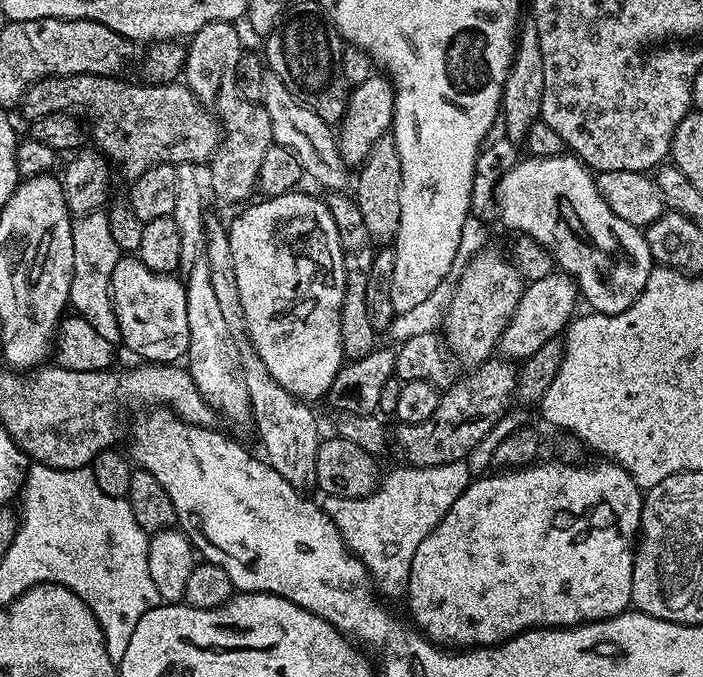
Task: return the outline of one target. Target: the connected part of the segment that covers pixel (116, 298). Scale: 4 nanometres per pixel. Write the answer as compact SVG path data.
M121 255L114 274L110 274L112 309L118 318L123 347L128 347L141 361L150 364L176 364L183 361L190 346L190 321L186 319L186 290L184 280L167 272L155 272L140 261L139 255Z

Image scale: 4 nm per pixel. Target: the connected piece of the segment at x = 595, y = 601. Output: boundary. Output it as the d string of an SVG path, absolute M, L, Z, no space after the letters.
M535 462L529 464L528 467L497 471L497 480L473 479L472 483L468 485L468 489L458 498L458 502L454 502L451 510L440 519L436 529L426 538L422 538L422 546L418 546L418 550L414 554L414 562L410 566L410 578L408 579L406 597L408 596L408 608L412 611L411 623L419 628L429 640L441 646L495 646L503 644L505 640L511 640L513 636L519 636L521 632L526 632L530 628L575 628L578 624L593 624L596 620L609 620L611 616L617 616L629 611L632 604L632 561L640 531L640 512L644 509L642 489L635 484L634 478L630 478L630 474L626 474L626 470L622 470L622 466L617 464L611 462L599 462L600 464L564 463L568 464L541 464L541 462Z

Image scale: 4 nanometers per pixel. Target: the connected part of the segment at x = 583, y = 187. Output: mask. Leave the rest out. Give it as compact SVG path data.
M561 154L521 159L499 179L495 199L499 219L516 230L515 233L530 237L551 253L563 273L576 276L577 289L593 311L603 316L622 313L637 301L638 295L645 289L654 261L643 231L610 210L597 188L595 175L575 156Z

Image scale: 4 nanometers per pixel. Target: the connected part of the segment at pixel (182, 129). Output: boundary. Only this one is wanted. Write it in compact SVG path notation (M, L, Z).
M48 76L26 90L18 111L28 122L49 116L51 112L75 110L85 112L92 123L92 140L97 149L113 165L117 164L128 178L141 176L150 166L159 164L194 164L211 161L212 155L220 144L222 135L220 121L198 102L196 95L183 82L143 82L144 84L127 84L116 76Z

